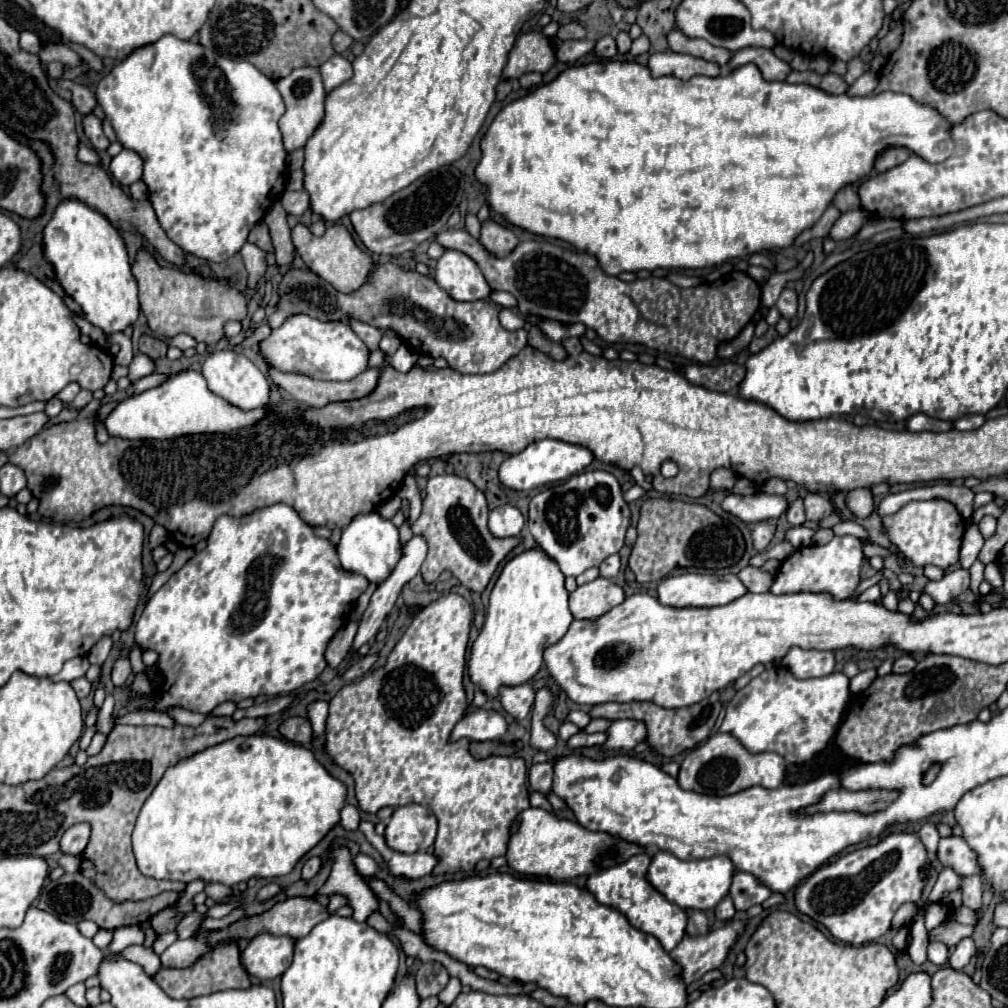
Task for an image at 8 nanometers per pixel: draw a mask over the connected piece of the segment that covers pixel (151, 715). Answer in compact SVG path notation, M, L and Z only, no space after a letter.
M137 711L129 713L125 717L115 719L115 723L131 723L131 725L161 725L161 727L171 727L175 723L169 715L159 713L159 711Z

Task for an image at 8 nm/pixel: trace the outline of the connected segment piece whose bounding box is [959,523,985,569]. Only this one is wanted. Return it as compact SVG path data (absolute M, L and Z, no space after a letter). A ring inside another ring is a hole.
M973 523L973 525L969 527L969 531L965 531L963 545L961 545L961 559L959 559L959 563L961 563L963 569L969 569L969 567L973 565L973 561L977 559L983 543L985 543L985 539L983 539L983 535L979 533L977 523Z

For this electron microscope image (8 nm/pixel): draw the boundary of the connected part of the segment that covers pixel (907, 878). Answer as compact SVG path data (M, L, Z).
M891 833L885 839L881 839L877 845L855 849L855 851L839 857L837 861L819 867L811 877L807 877L797 887L795 903L801 913L809 915L813 921L823 923L835 939L849 943L849 945L871 943L889 931L891 919L903 903L921 901L925 881L919 877L919 869L925 863L929 863L929 859L927 859L923 843L919 843L919 837L915 833Z

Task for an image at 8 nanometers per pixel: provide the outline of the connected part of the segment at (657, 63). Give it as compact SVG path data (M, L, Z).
M673 51L653 53L649 57L649 69L653 77L675 75L679 79L691 79L693 75L709 75L709 77L719 75L719 67L715 63Z

